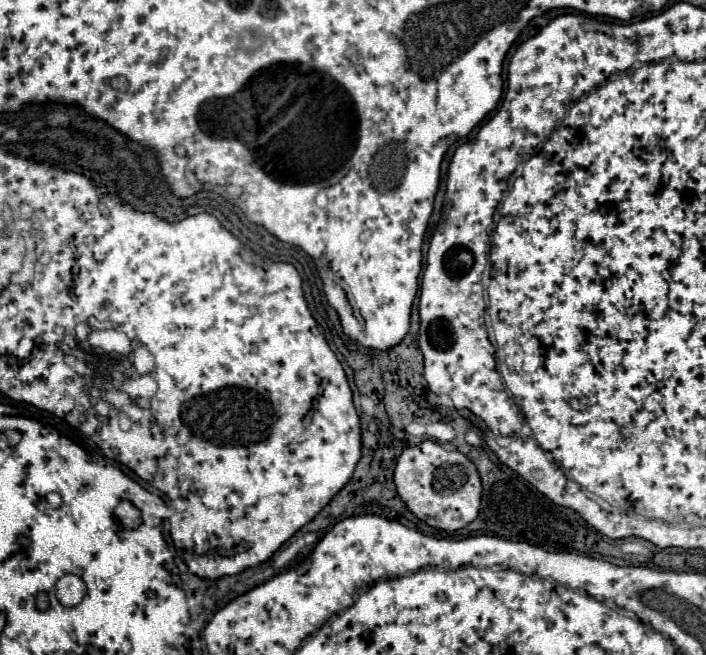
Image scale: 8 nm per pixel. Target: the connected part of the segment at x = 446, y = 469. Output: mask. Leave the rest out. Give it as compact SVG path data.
M424 440L418 446L408 446L404 448L404 452L398 456L396 460L396 468L394 468L394 484L398 490L398 496L404 500L404 504L408 506L408 510L412 514L416 514L422 522L426 522L432 528L438 530L446 530L446 532L454 532L464 528L466 524L470 524L478 512L480 512L480 496L482 496L482 484L480 484L480 476L476 472L476 466L458 450L448 450L438 442L432 440Z

